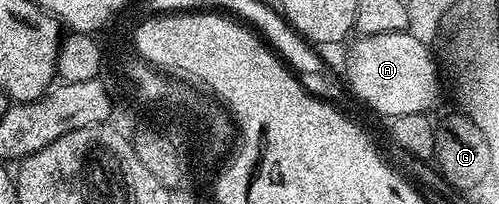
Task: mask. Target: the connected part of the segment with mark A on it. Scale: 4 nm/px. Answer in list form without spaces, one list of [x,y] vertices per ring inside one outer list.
[[[412,31],[403,33],[383,33],[382,35],[360,35],[357,41],[347,46],[348,62],[345,65],[343,76],[348,77],[348,85],[352,93],[360,101],[365,101],[376,113],[381,113],[384,119],[398,115],[414,115],[428,113],[436,105],[440,97],[440,73],[436,70],[436,61],[432,53],[412,34]]]

